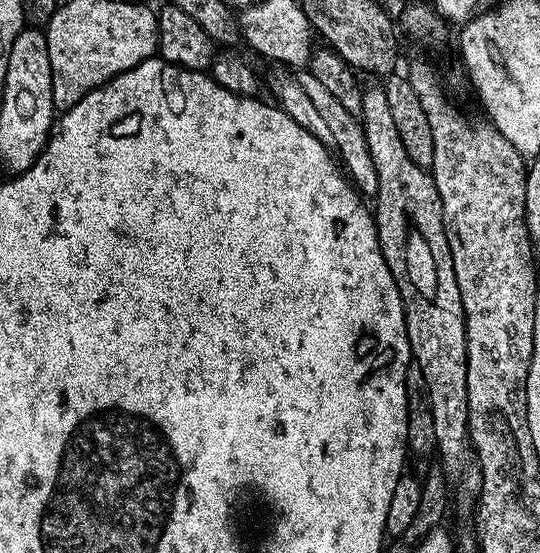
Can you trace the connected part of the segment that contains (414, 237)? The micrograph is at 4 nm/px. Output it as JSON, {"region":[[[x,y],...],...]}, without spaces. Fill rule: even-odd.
{"region":[[[383,87],[364,88],[362,114],[359,119],[364,125],[366,156],[368,152],[369,158],[372,159],[372,168],[376,171],[376,208],[374,204],[376,233],[380,239],[380,249],[386,258],[386,266],[390,266],[392,277],[404,303],[404,321],[412,359],[415,367],[422,370],[422,378],[426,382],[430,411],[434,413],[438,463],[444,467],[454,485],[455,499],[457,496],[464,505],[471,507],[480,495],[480,463],[476,457],[476,451],[472,448],[472,440],[468,436],[468,391],[466,390],[468,339],[462,294],[458,290],[458,278],[454,278],[452,251],[444,229],[442,198],[438,194],[438,186],[434,182],[431,171],[418,166],[418,162],[413,162],[410,154],[406,154],[406,146],[402,146],[402,137],[394,127],[394,117],[390,115],[390,106],[386,102]]]}

